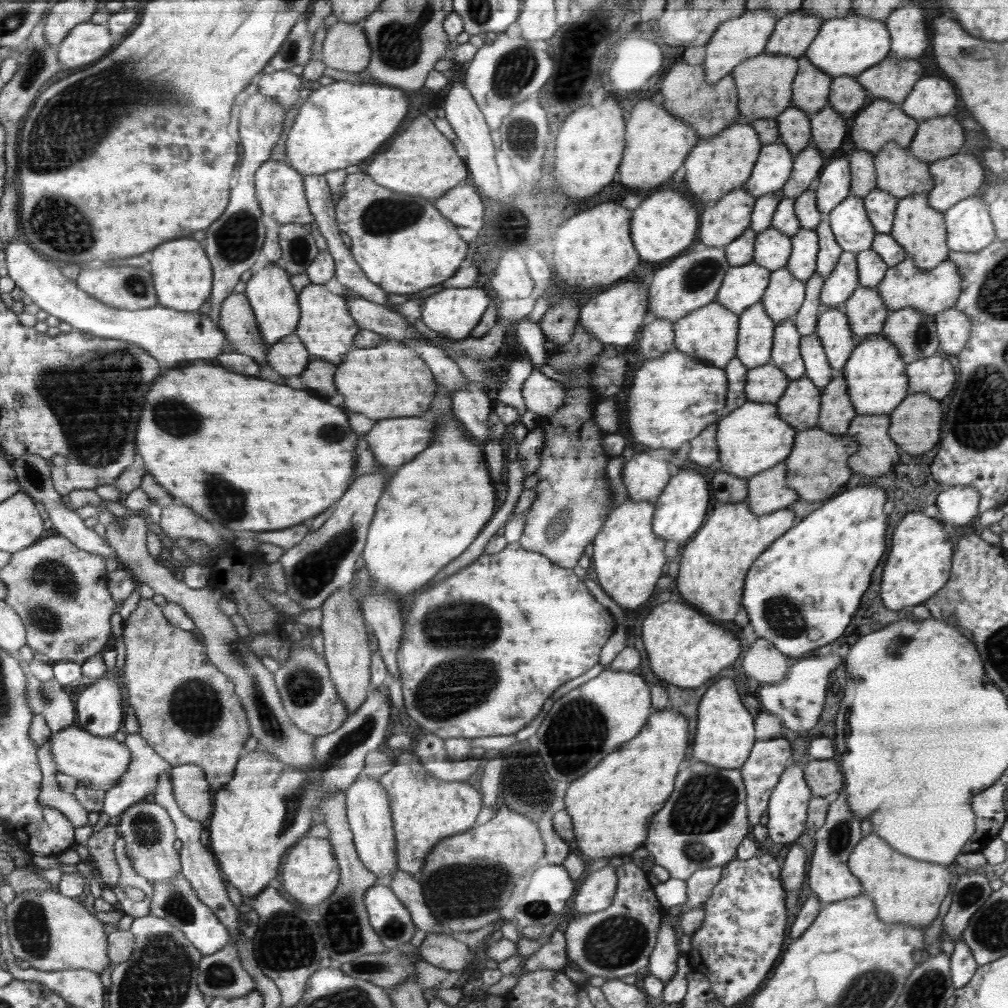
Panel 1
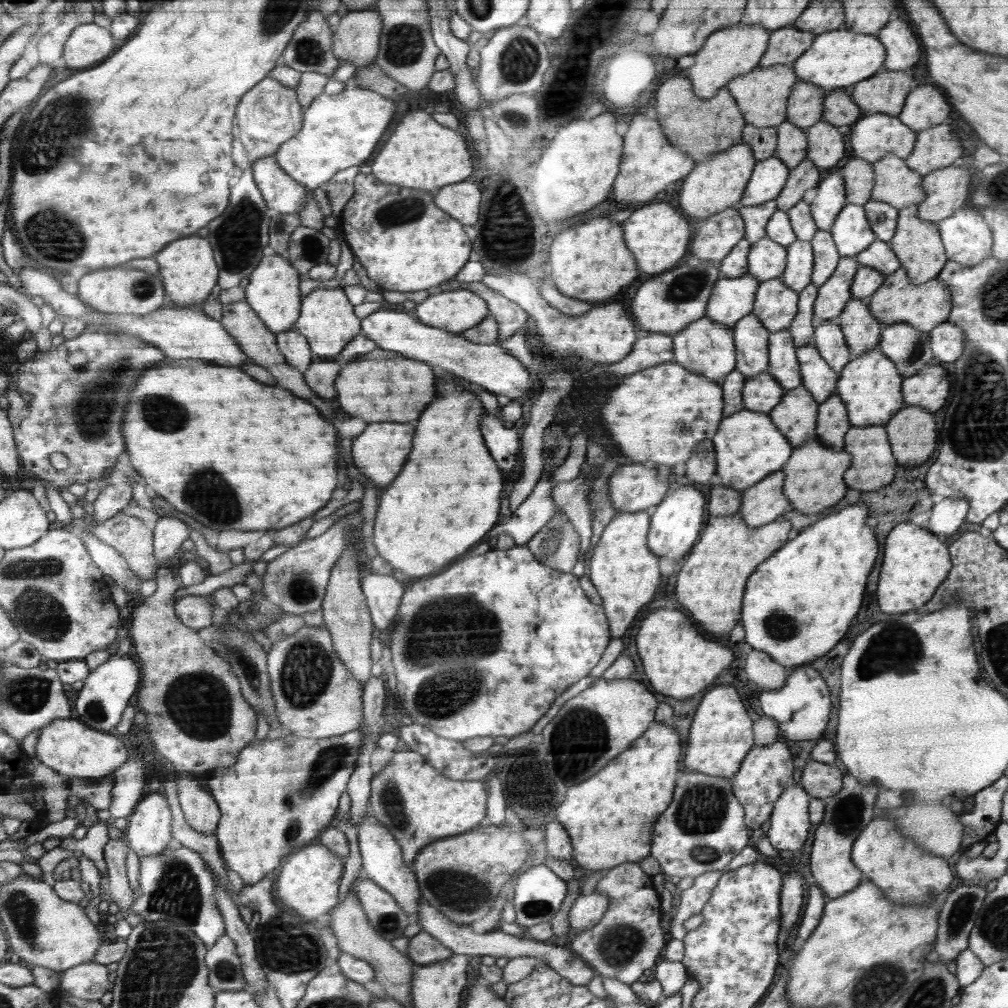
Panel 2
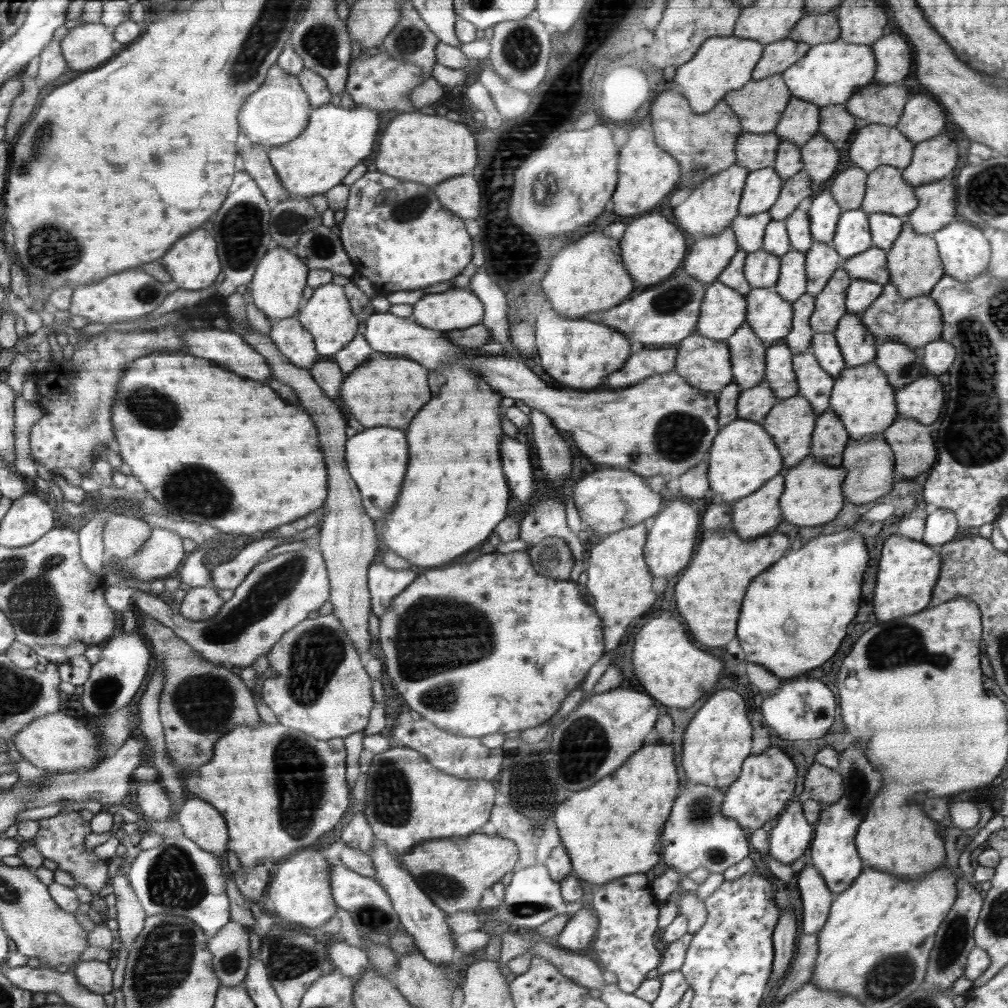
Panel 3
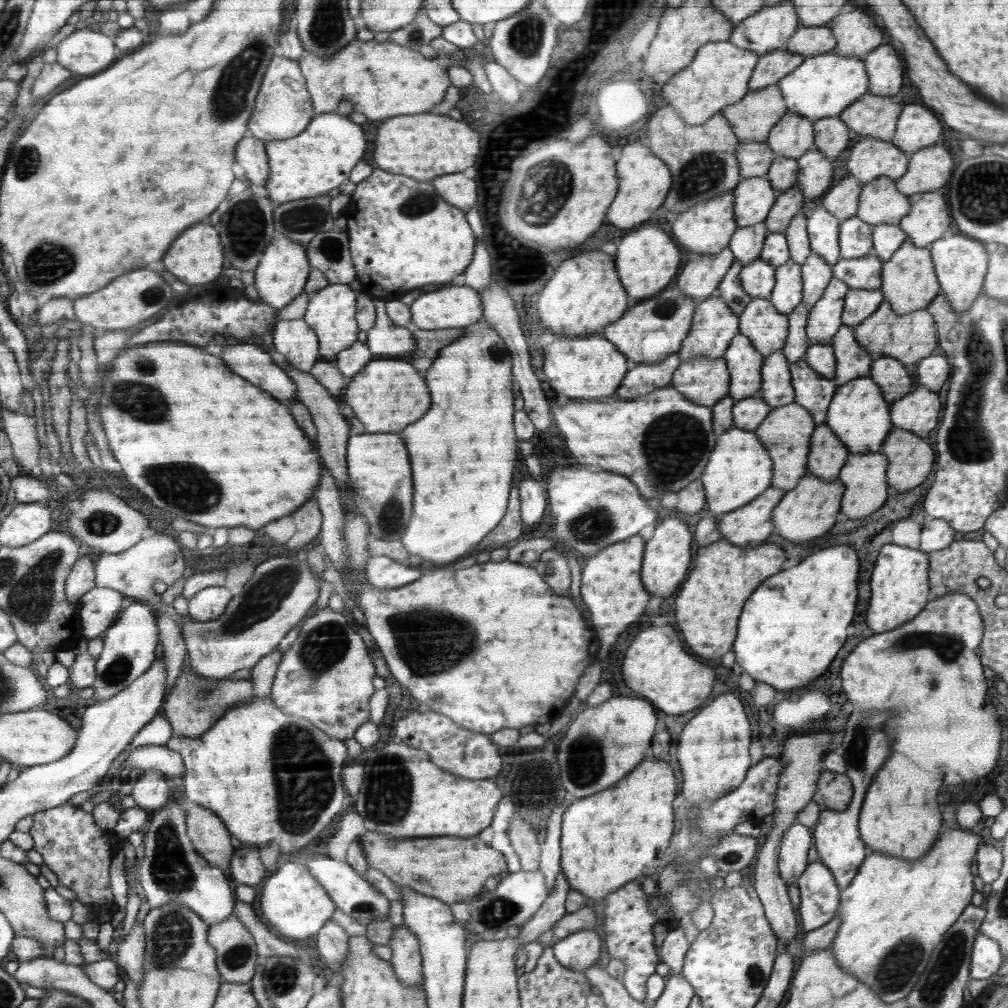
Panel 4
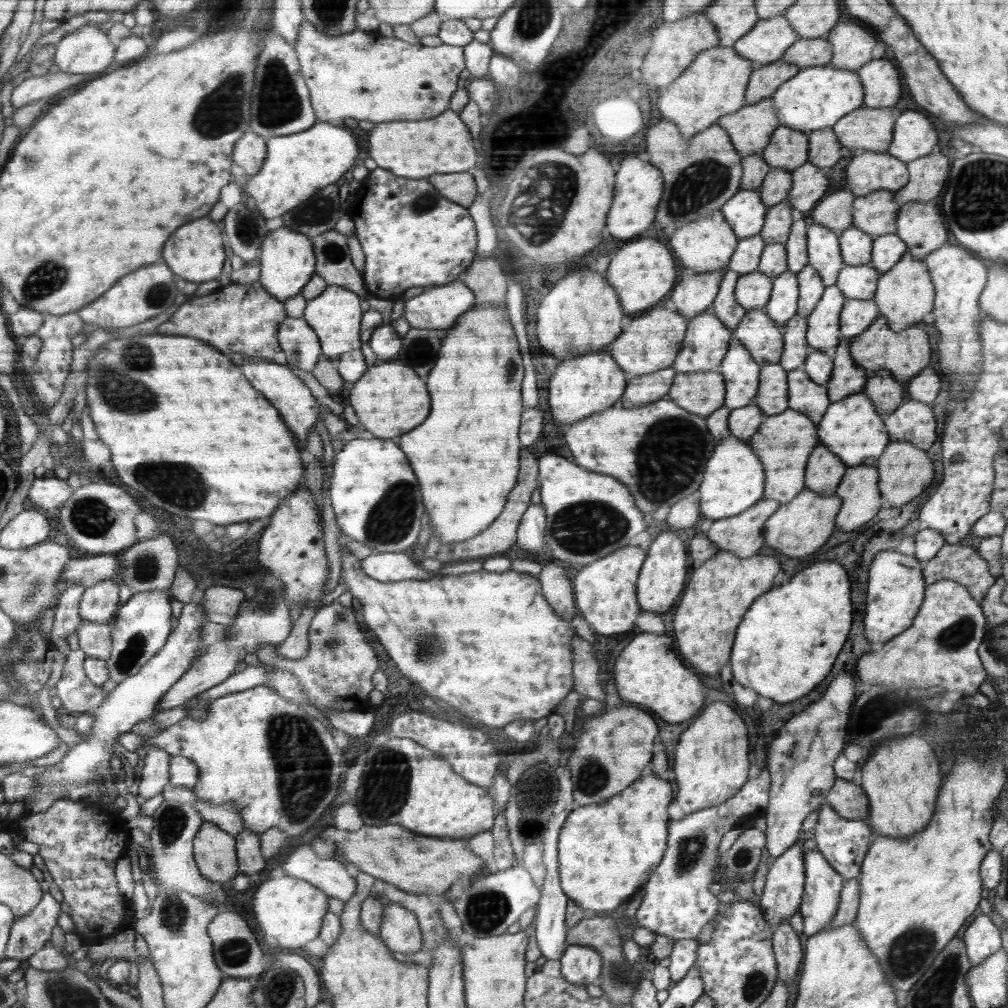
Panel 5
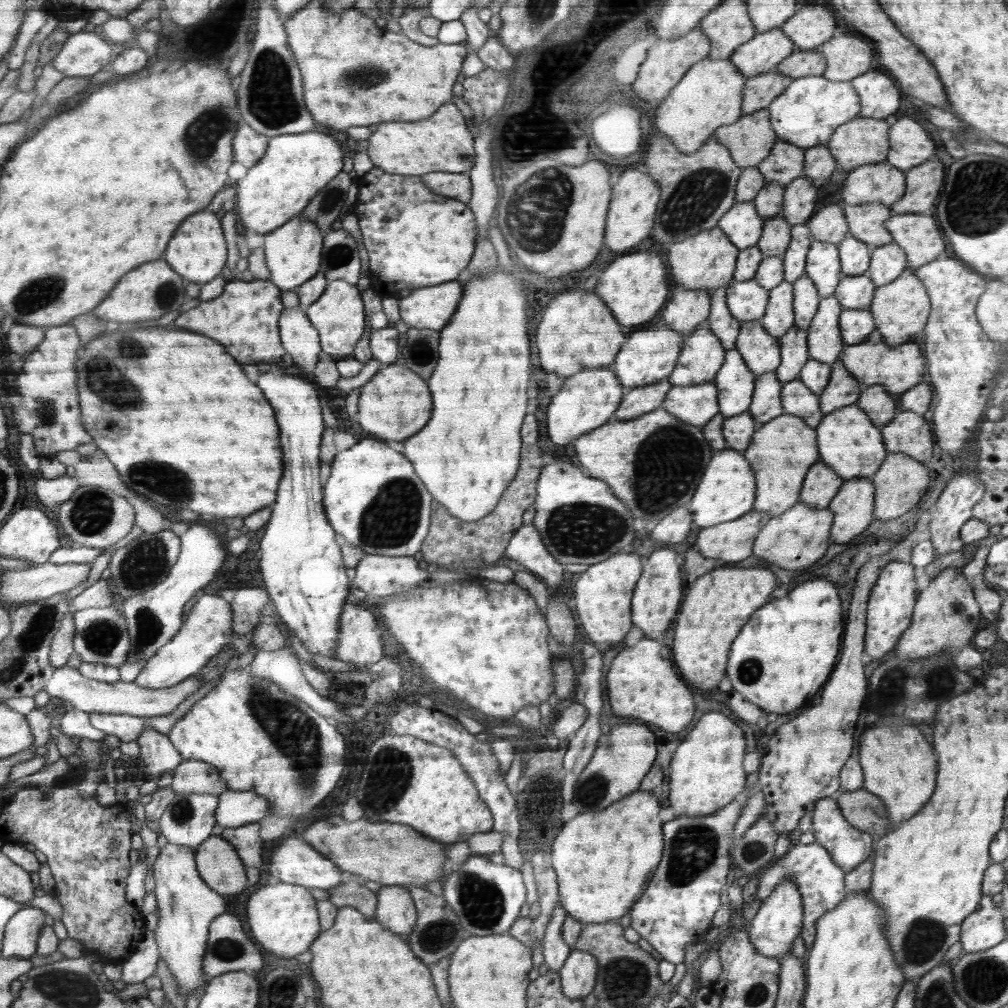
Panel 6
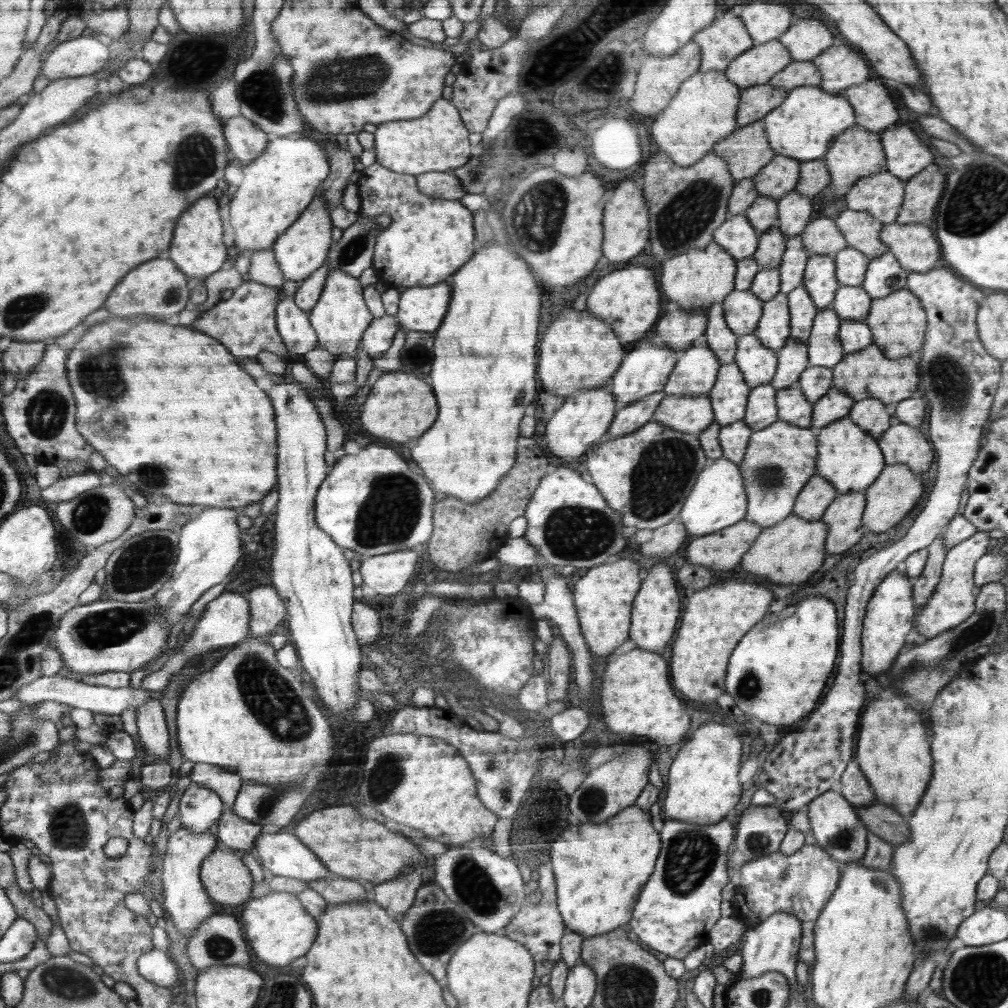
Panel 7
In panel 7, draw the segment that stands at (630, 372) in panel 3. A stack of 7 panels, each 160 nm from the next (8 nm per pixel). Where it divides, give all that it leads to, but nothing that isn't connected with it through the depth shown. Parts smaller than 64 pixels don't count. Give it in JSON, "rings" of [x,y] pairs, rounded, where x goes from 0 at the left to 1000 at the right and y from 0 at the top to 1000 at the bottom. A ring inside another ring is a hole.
{"rings":[[[658,387],[650,389],[648,392],[640,393],[639,396],[632,397],[613,407],[611,415],[608,417],[607,423],[600,431],[599,436],[617,435],[639,423],[646,417],[648,409],[660,393]]]}

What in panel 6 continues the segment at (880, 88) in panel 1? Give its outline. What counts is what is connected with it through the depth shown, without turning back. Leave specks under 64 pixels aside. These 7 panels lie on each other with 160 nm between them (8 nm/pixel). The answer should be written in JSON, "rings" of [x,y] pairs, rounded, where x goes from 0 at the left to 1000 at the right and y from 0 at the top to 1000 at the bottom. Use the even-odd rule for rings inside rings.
{"rings":[[[851,115],[831,126],[819,144],[837,171],[859,163],[878,162],[881,158],[883,120]]]}

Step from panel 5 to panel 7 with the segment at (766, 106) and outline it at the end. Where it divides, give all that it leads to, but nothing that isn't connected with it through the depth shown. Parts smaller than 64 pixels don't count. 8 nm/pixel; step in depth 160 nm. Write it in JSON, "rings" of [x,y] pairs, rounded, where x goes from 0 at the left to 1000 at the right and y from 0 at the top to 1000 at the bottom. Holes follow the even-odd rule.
{"rings":[[[755,118],[751,122],[732,127],[707,147],[706,151],[723,161],[730,183],[746,177],[770,155],[763,143],[759,126],[759,119]]]}

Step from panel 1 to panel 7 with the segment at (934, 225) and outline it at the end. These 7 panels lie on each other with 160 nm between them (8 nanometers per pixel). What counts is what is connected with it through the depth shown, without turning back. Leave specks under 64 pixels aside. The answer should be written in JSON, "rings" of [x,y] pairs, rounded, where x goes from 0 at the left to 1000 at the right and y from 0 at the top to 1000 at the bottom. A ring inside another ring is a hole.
{"rings":[[[894,286],[877,295],[867,296],[858,320],[866,331],[866,340],[872,342],[878,353],[885,357],[911,352],[911,349],[917,344],[921,313],[912,295],[907,293],[903,286]]]}

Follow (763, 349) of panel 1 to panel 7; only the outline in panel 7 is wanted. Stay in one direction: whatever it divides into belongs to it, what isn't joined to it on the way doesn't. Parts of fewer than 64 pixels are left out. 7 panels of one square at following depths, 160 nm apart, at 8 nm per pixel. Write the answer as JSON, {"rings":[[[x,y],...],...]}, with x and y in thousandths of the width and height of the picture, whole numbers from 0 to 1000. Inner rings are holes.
{"rings":[[[729,359],[716,362],[707,387],[701,391],[705,394],[710,411],[709,419],[716,424],[737,417],[745,387],[734,363]]]}

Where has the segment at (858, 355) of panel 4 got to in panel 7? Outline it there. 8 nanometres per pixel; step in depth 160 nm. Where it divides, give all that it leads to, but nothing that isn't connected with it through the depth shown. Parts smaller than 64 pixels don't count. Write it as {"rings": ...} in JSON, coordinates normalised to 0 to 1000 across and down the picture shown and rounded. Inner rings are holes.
{"rings":[[[823,384],[823,387],[808,401],[806,423],[809,428],[821,424],[828,417],[837,416],[848,403],[849,397],[837,385]]]}

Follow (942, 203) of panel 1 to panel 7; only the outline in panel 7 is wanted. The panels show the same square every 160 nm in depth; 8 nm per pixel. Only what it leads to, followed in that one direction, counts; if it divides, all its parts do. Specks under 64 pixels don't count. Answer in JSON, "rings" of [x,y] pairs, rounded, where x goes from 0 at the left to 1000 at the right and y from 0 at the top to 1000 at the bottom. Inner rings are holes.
{"rings":[[[915,221],[878,223],[874,238],[882,243],[882,249],[893,264],[902,270],[921,270],[933,258],[933,242],[923,226]]]}

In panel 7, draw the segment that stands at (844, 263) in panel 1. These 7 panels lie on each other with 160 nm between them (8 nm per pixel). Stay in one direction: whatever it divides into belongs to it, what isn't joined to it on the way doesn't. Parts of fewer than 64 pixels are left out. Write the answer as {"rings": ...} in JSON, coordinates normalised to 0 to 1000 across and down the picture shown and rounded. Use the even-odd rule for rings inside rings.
{"rings":[[[823,304],[812,309],[800,339],[803,364],[827,365],[837,355],[836,343],[831,335],[834,314]]]}

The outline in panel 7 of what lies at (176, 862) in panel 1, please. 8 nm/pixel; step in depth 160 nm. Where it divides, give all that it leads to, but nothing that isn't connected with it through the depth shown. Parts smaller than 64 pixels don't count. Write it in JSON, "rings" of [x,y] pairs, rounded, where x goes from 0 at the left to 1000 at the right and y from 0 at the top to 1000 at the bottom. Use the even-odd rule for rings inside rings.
{"rings":[[[149,694],[143,701],[137,702],[135,713],[138,732],[141,734],[145,746],[151,750],[164,752],[163,756],[167,756],[169,730],[165,722],[160,696]]]}

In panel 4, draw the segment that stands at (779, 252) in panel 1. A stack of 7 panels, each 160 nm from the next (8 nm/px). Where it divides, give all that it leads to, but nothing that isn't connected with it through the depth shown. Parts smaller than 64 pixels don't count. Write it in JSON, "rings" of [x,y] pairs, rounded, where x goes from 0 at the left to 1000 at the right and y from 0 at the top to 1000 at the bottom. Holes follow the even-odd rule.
{"rings":[[[752,256],[737,263],[733,277],[738,287],[746,296],[763,296],[770,284],[771,266]]]}

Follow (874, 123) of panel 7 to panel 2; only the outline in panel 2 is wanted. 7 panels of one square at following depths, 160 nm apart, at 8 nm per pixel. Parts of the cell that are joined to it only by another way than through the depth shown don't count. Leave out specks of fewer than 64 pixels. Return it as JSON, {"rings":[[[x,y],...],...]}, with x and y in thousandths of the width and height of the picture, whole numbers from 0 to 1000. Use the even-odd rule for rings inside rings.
{"rings":[[[892,13],[884,20],[879,28],[874,28],[870,36],[876,41],[881,55],[877,62],[876,69],[901,69],[907,65],[913,58],[913,42],[903,28],[901,22],[897,22],[897,15]]]}

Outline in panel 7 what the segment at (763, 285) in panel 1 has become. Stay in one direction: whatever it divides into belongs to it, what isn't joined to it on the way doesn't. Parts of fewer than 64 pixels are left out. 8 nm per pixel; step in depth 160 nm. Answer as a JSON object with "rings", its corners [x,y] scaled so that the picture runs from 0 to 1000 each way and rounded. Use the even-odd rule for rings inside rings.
{"rings":[[[688,342],[672,357],[658,388],[661,392],[671,393],[701,392],[711,379],[715,363],[707,346]]]}

